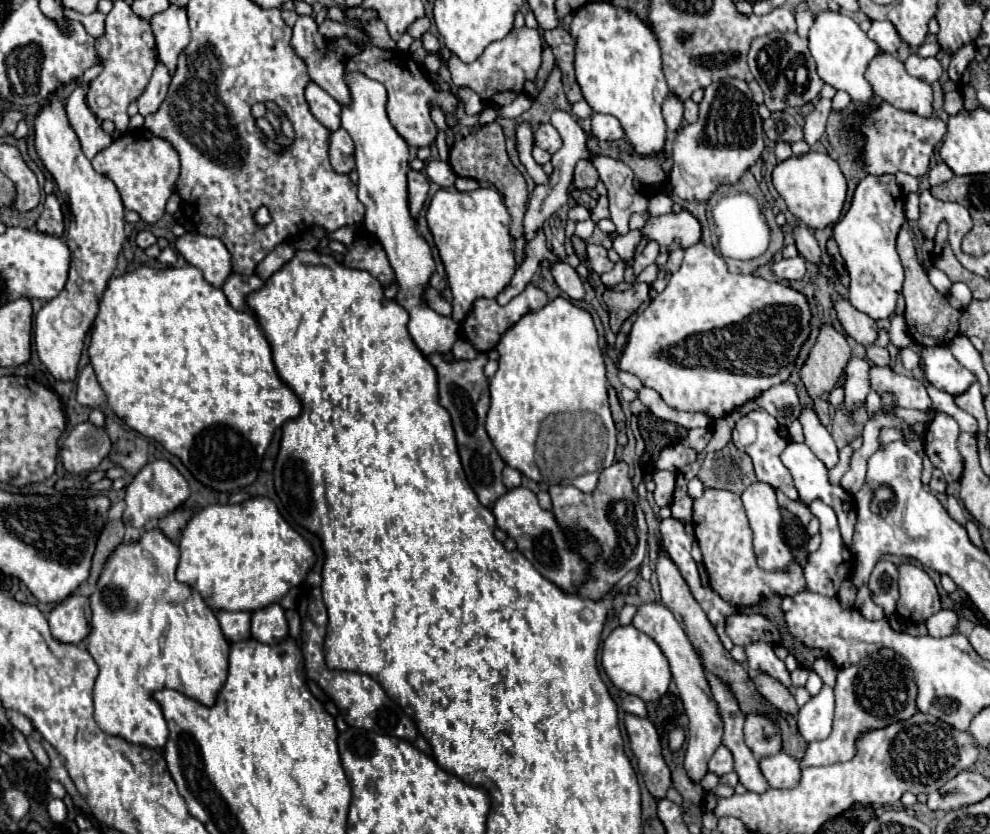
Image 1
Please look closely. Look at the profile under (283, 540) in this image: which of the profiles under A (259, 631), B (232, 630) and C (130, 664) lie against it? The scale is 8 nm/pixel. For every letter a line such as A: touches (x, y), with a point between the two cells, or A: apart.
A: touches (264, 607)
B: touches (234, 611)
C: touches (189, 585)

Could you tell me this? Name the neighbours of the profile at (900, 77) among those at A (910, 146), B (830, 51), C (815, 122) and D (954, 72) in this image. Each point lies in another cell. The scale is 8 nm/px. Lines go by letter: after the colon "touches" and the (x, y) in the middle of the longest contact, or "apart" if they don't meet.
A: touches (905, 110)
B: touches (865, 72)
C: apart
D: apart

